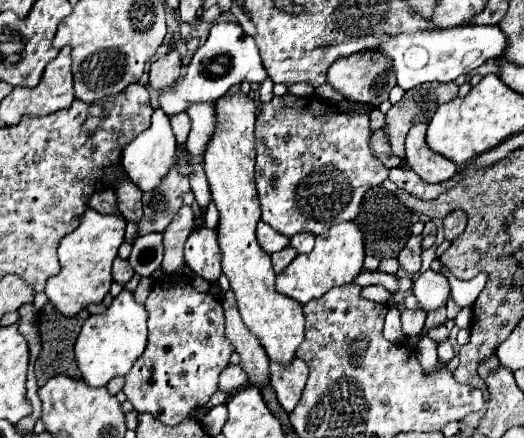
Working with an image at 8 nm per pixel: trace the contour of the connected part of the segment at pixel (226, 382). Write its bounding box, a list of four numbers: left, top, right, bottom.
[218,366,248,392]

